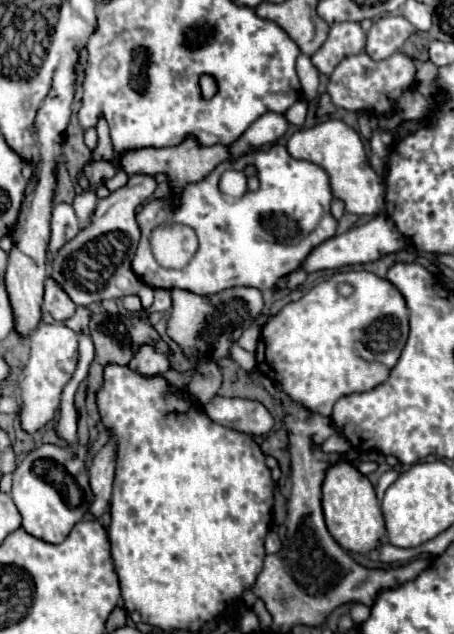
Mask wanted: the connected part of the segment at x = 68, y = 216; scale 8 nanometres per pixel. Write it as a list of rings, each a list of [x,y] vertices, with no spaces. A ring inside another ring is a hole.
[[[56,204],[52,208],[52,220],[50,220],[50,242],[48,250],[56,252],[72,240],[80,230],[80,220],[72,208],[72,204]]]

